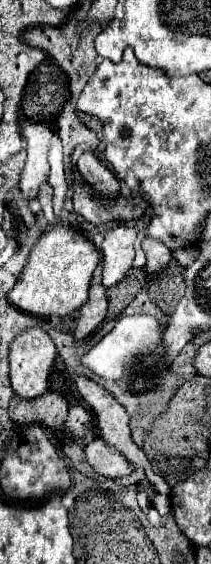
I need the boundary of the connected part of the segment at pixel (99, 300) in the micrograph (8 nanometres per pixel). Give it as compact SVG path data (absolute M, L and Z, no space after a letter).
M99 264L91 278L89 300L79 310L75 338L77 340L87 338L105 320L105 316L107 316L107 298L105 298L105 286L101 284L101 264Z

